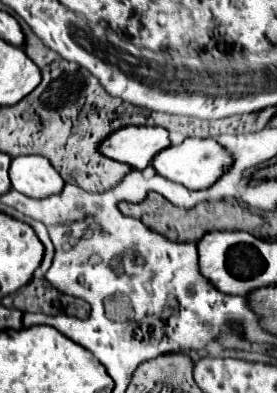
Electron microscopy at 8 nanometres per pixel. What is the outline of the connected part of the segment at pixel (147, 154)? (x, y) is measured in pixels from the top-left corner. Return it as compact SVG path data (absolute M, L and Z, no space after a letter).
M126 126L114 132L108 140L102 142L100 150L118 162L130 164L136 170L152 166L152 160L158 152L170 146L168 130L150 128L150 126Z

